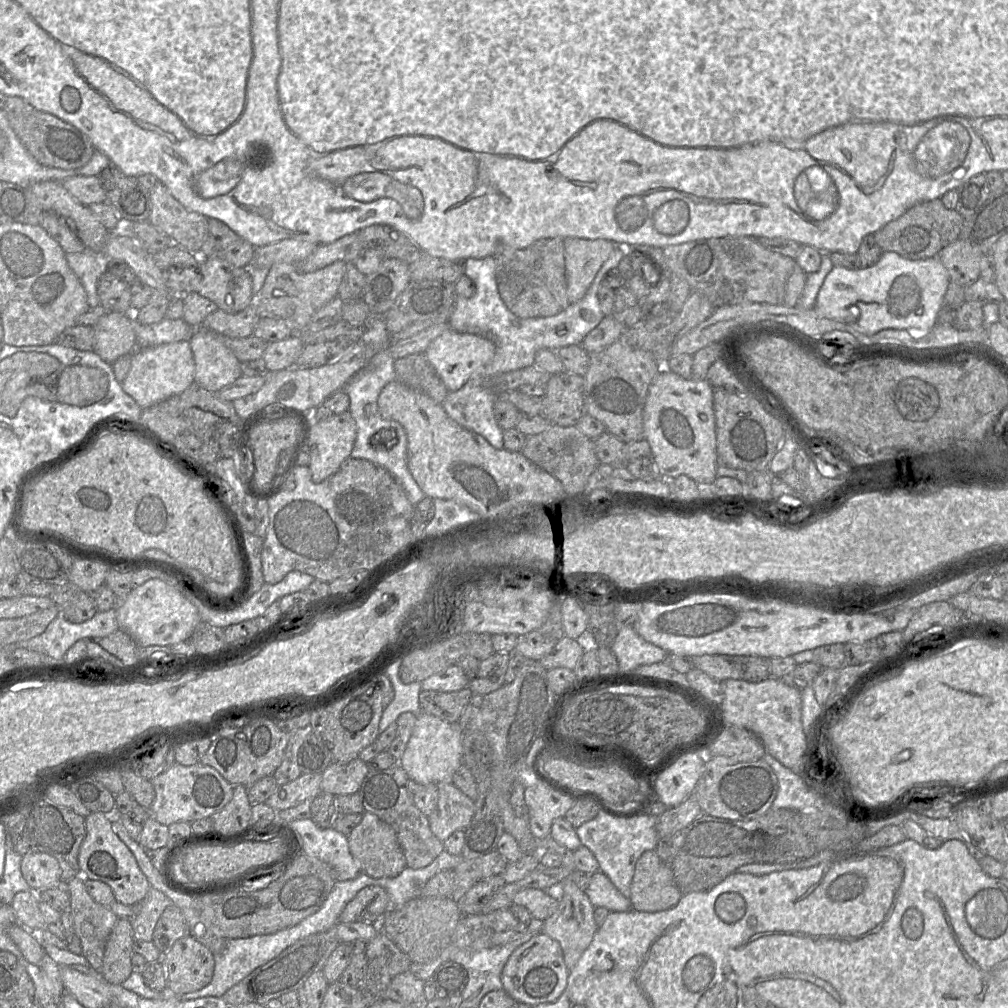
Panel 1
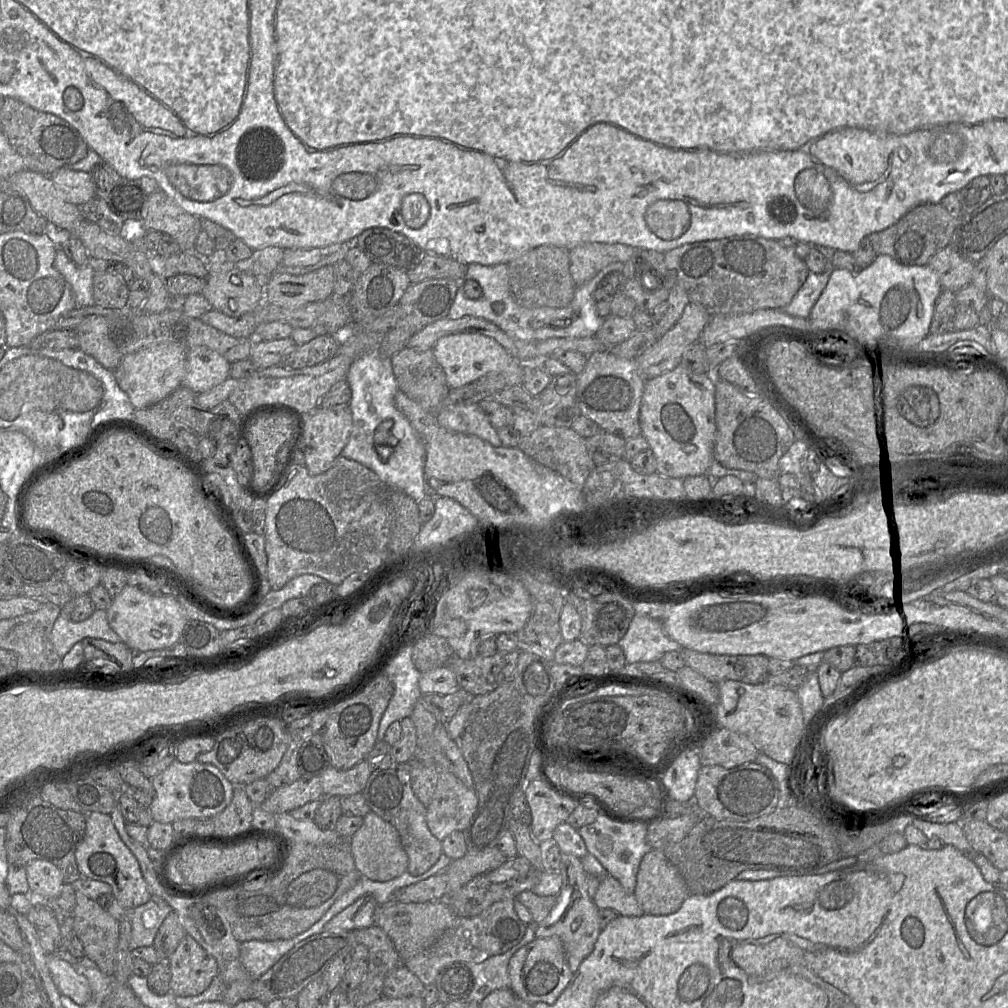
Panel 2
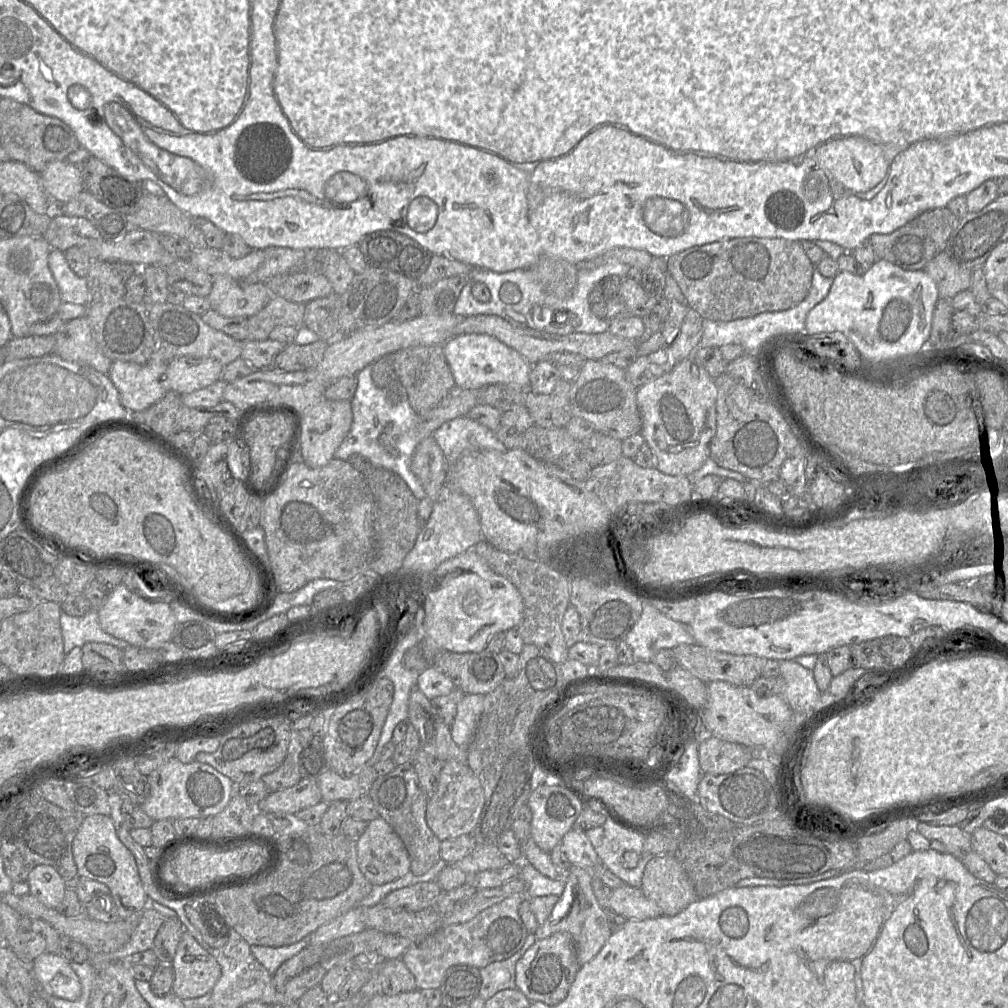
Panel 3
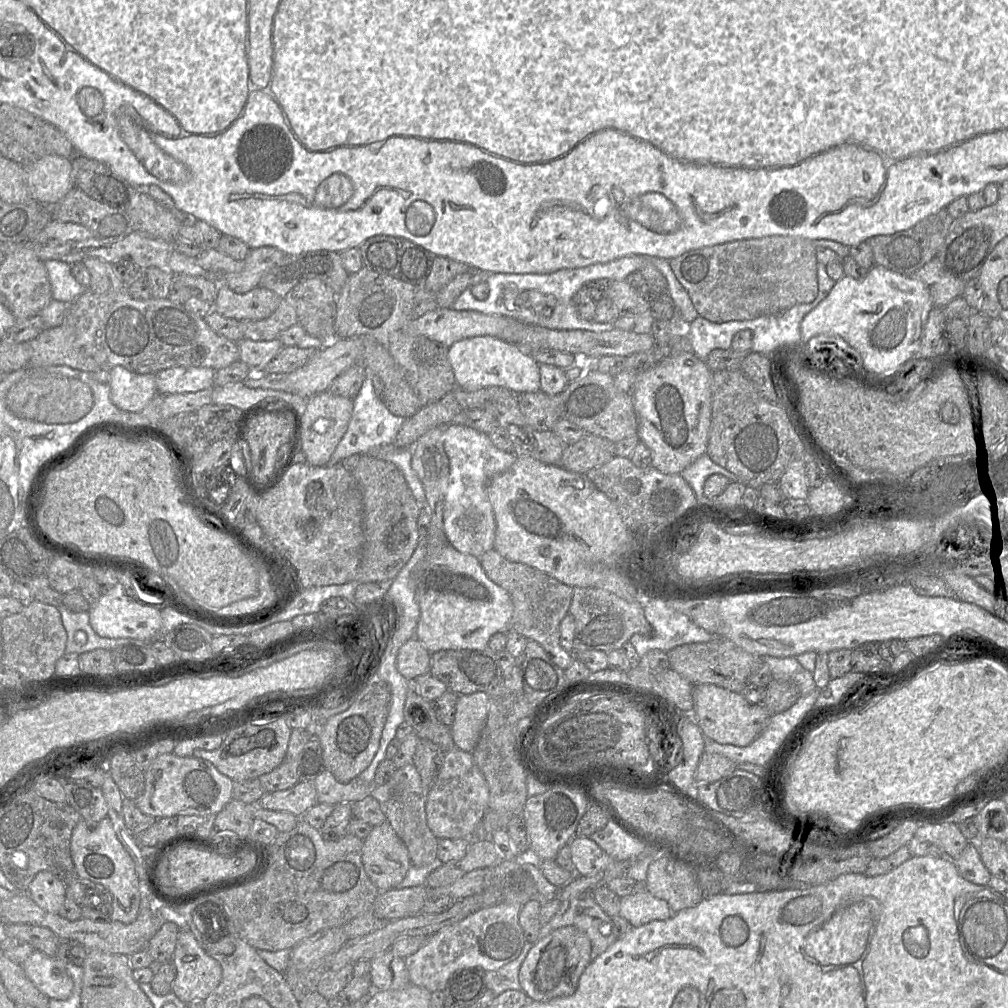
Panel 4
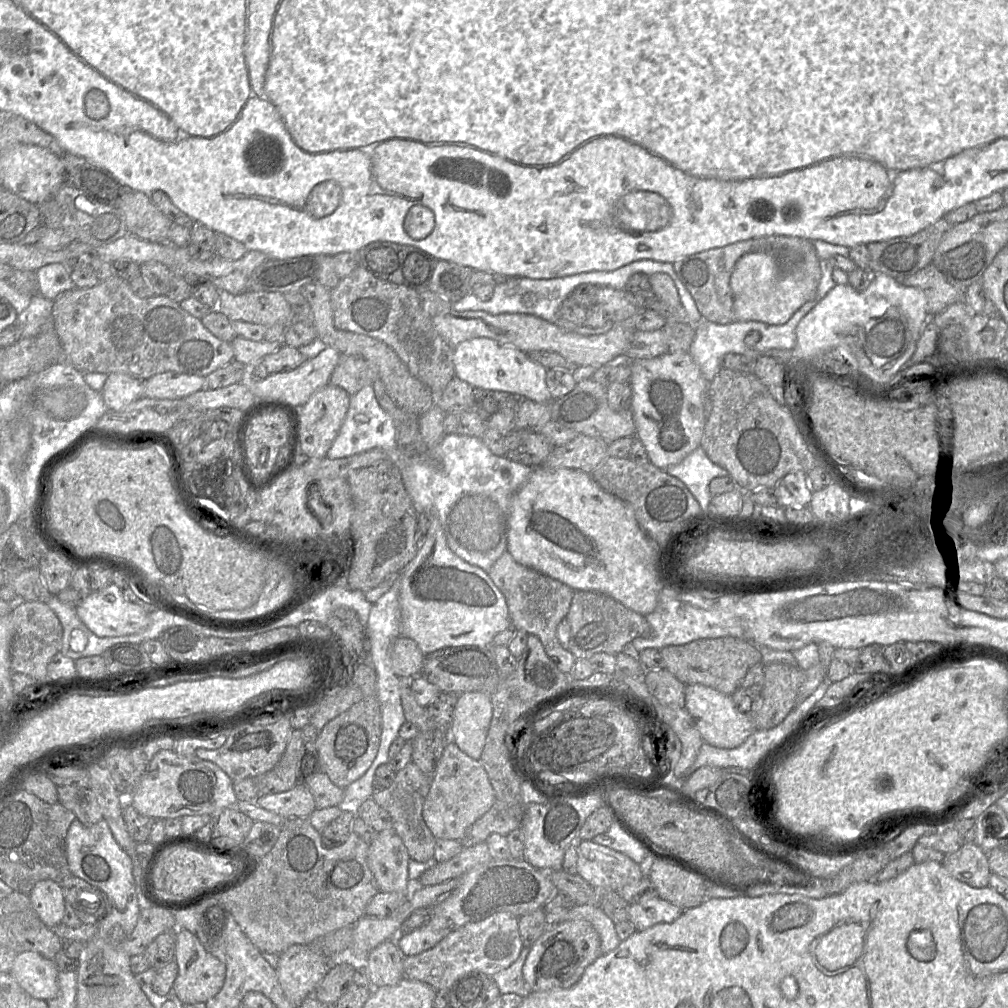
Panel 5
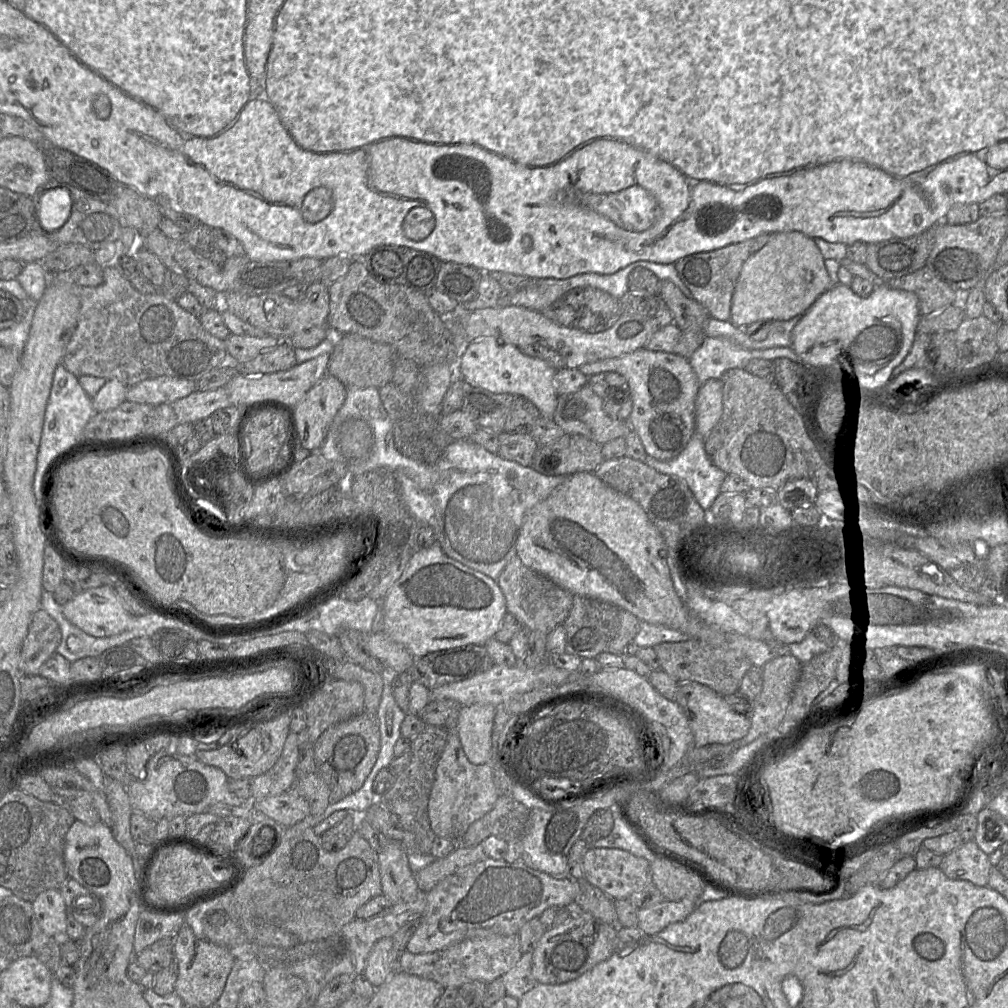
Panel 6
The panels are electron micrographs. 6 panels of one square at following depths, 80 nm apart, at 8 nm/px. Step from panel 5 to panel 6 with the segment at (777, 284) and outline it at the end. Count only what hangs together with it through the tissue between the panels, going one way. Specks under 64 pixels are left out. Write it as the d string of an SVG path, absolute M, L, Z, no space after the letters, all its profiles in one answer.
M798 231L776 232L769 235L766 245L745 261L736 282L730 317L730 321L736 327L747 327L757 321L790 320L805 313L820 295L832 287L825 259L813 239Z

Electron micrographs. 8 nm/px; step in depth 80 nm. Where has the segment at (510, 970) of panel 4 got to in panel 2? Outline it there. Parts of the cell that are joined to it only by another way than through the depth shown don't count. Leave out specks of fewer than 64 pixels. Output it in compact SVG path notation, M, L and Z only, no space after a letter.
M534 922L528 924L523 939L503 954L491 956L477 964L462 962L470 969L474 979L473 989L467 997L467 1003L476 1002L480 1004L492 991L510 988L509 961L520 948L536 939L537 926Z

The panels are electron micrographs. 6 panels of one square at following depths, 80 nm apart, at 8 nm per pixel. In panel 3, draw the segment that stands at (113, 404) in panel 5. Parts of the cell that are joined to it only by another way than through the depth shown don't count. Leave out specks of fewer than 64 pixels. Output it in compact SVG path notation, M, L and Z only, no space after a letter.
M113 361L109 378L119 392L121 404L130 413L148 409L168 392L168 362L139 365Z

